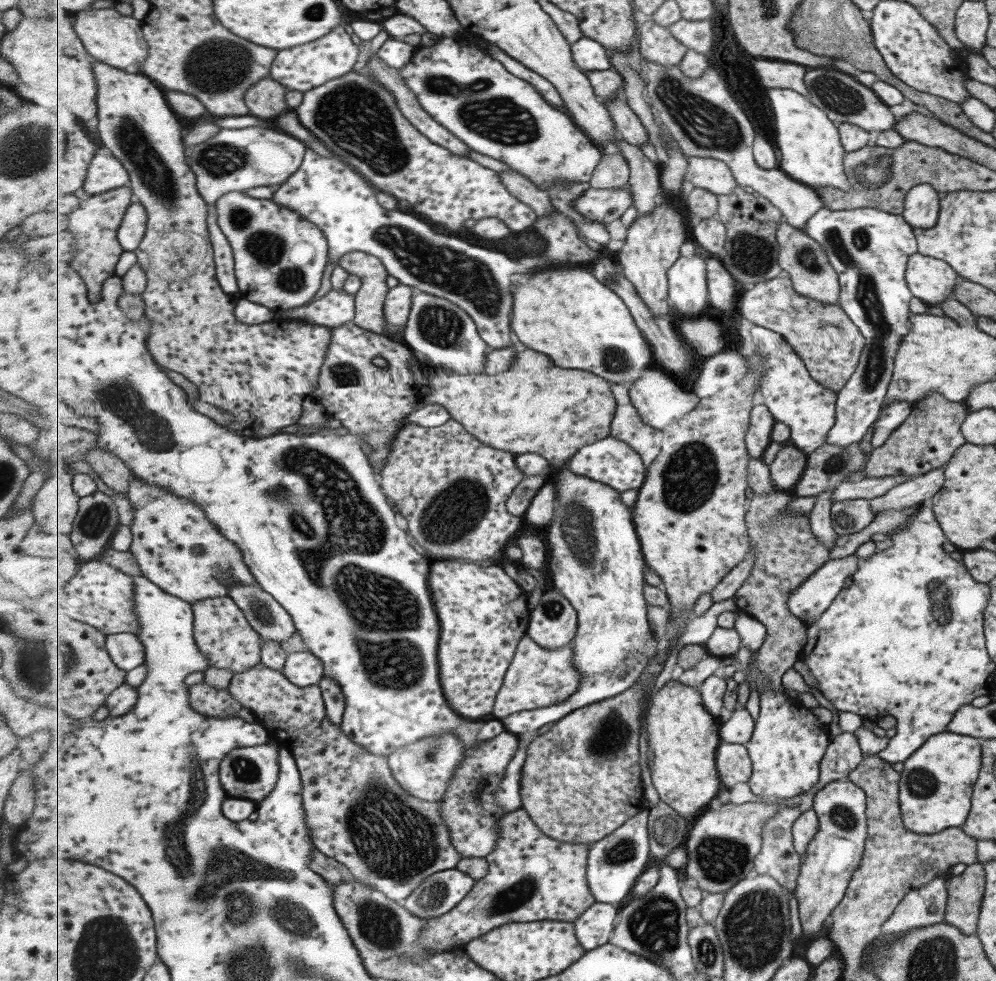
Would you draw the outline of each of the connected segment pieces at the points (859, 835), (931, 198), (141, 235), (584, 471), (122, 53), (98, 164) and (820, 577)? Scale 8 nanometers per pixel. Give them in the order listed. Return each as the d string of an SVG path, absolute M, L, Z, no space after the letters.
M839 780L818 789L811 803L818 818L818 829L804 857L795 888L802 934L813 936L825 918L841 902L863 852L866 837L866 796L853 781Z
M923 183L908 189L900 215L912 228L926 229L936 223L938 212L937 191L930 184Z
M135 202L127 209L125 218L119 227L118 239L124 250L135 252L146 237L148 212L143 203Z
M609 436L582 448L570 461L567 468L573 472L588 476L593 480L603 481L603 484L616 485L618 490L639 490L646 479L648 469L642 456L626 442Z
M116 7L87 9L76 12L75 31L85 49L95 60L124 69L138 64L139 68L150 58L150 46L142 28L142 22L133 16L119 13Z
M97 154L91 163L83 195L98 195L107 191L129 186L130 172L119 158Z
M855 554L827 560L790 596L790 611L807 625L813 624L825 612L829 603L843 588L845 578L850 578L859 565Z

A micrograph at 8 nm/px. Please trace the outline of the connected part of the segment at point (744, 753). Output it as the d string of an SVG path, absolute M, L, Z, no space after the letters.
M721 742L718 748L718 770L724 788L739 782L749 782L754 772L754 764L749 758L750 751L744 744Z

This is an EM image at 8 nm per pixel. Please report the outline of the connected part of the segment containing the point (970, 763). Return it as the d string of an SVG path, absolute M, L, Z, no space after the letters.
M948 730L930 736L902 762L898 782L902 825L909 832L923 835L935 834L949 827L961 828L970 809L980 760L980 739Z

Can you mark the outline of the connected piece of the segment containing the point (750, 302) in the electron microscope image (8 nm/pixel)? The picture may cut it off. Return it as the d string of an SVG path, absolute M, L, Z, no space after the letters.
M779 277L755 284L752 289L742 292L738 313L755 325L770 328L786 337L789 344L805 361L811 376L819 384L825 385L837 393L842 390L842 386L857 370L858 358L865 346L865 337L859 332L858 325L850 320L850 317L846 315L846 312L843 312L838 304L823 304L818 300L799 295L799 292L793 290L793 285L791 280Z

